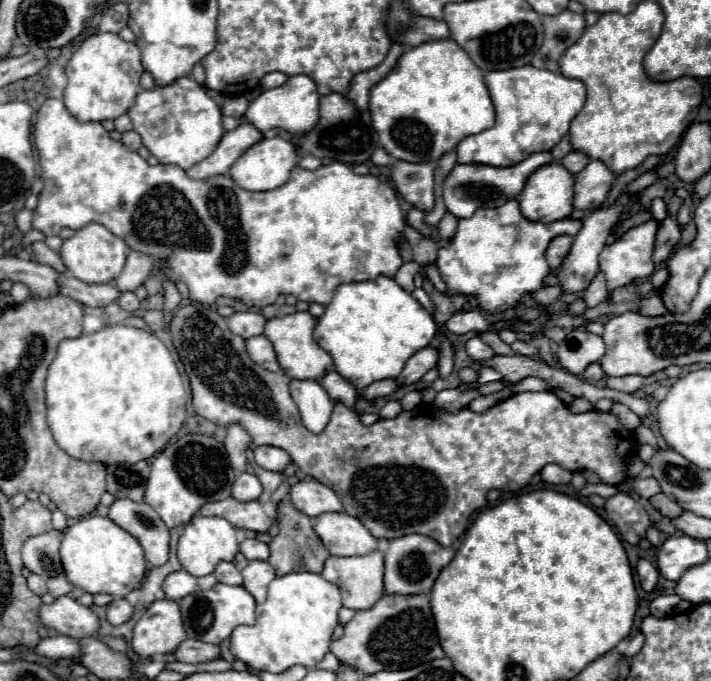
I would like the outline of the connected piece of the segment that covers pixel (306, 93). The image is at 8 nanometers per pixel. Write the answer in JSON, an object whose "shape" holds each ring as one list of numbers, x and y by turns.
{"shape":[[293,75,281,87,263,91,259,97,255,97,249,103,245,117,259,131,283,129,293,133,293,131,309,131,309,127,315,127,317,111,319,111,319,93,315,81,307,75]]}

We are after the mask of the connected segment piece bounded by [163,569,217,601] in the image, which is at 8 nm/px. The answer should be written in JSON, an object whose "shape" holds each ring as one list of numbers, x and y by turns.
{"shape":[[175,571,167,575,163,581,163,591,167,599,171,601,181,601,185,595,191,595,195,591,205,591,217,583,215,575,205,575,205,577,193,577,187,571]]}

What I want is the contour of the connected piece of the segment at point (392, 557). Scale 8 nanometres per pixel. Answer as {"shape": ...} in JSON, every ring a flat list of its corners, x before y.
{"shape":[[403,535,389,541,389,549,385,553,385,591,387,593,427,593,437,575,445,565,455,557,455,547,443,547,435,539,427,535]]}

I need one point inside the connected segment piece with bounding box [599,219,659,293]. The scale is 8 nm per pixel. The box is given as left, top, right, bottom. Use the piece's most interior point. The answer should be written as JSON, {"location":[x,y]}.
{"location":[629,258]}

